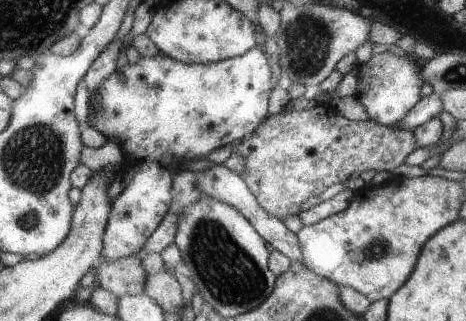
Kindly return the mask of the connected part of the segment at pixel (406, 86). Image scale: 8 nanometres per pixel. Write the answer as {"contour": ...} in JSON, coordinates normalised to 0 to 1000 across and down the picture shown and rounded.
{"contour":[[[850,140],[824,165],[796,174],[783,199],[764,206],[779,215],[773,240],[773,262],[779,268],[773,274],[768,305],[783,333],[790,374],[798,380],[848,396],[908,305],[910,252],[901,221],[906,196],[886,174],[867,168]]]}

